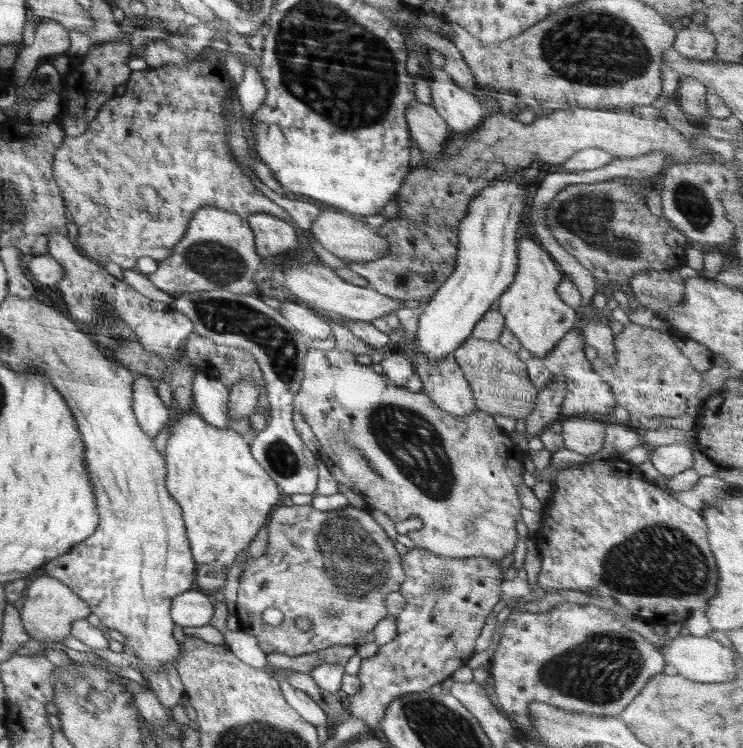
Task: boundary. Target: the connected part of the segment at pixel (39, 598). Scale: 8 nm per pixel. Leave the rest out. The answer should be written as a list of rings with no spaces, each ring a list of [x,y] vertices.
[[[39,576],[29,581],[24,590],[25,600],[19,612],[26,632],[38,641],[59,641],[71,634],[72,621],[88,618],[90,607],[68,585],[62,584],[51,576]]]

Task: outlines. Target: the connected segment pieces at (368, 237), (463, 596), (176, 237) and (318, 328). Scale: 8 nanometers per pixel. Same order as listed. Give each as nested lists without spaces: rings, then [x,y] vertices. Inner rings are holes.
[[[321,211],[320,216],[312,223],[308,231],[322,245],[324,250],[346,262],[373,261],[389,251],[385,238],[382,238],[375,229],[370,229],[364,223],[364,219],[346,211]]]
[[[414,547],[414,549],[410,549],[405,555],[401,557],[401,567],[403,568],[405,579],[402,586],[400,586],[400,590],[397,592],[404,596],[406,603],[402,612],[400,612],[400,614],[397,616],[398,632],[396,638],[384,645],[379,645],[379,650],[376,652],[376,654],[374,654],[374,656],[363,658],[361,660],[360,669],[357,674],[357,677],[361,682],[361,687],[356,694],[348,696],[345,699],[347,710],[347,718],[345,720],[351,718],[352,716],[356,716],[364,720],[364,722],[368,723],[375,730],[378,723],[382,720],[387,706],[394,699],[401,697],[403,694],[421,693],[428,691],[431,686],[434,686],[434,684],[442,683],[447,678],[452,677],[453,672],[456,672],[458,668],[462,668],[462,666],[466,666],[468,664],[468,661],[475,654],[474,646],[476,644],[476,638],[480,636],[480,632],[484,626],[484,622],[486,622],[486,618],[488,618],[488,614],[492,612],[494,605],[503,596],[503,593],[500,590],[500,585],[502,585],[504,577],[502,571],[500,571],[500,563],[501,561],[495,561],[494,559],[486,557],[448,558],[420,547]]]
[[[202,58],[189,60],[186,66],[165,64],[131,71],[125,85],[126,92],[107,100],[84,134],[65,135],[54,155],[53,177],[78,226],[75,243],[86,256],[101,264],[114,262],[122,269],[136,269],[136,262],[142,256],[164,261],[181,241],[195,212],[206,205],[217,206],[244,219],[254,213],[270,213],[298,228],[281,206],[266,198],[244,176],[231,153],[227,141],[229,123],[223,110],[224,102],[236,91],[236,84],[222,62]],[[148,186],[162,198],[160,202],[150,205],[142,198],[140,190]]]
[[[287,300],[282,302],[279,314],[308,339],[321,341],[334,338],[329,322],[319,316],[312,307]]]

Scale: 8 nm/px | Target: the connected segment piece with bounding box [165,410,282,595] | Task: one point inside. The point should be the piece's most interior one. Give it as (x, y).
(225, 496)

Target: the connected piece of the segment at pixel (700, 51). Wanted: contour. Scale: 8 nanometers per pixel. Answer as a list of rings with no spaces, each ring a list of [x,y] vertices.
[[[691,23],[677,32],[672,48],[690,60],[709,62],[714,59],[716,45],[715,36],[705,24]]]

